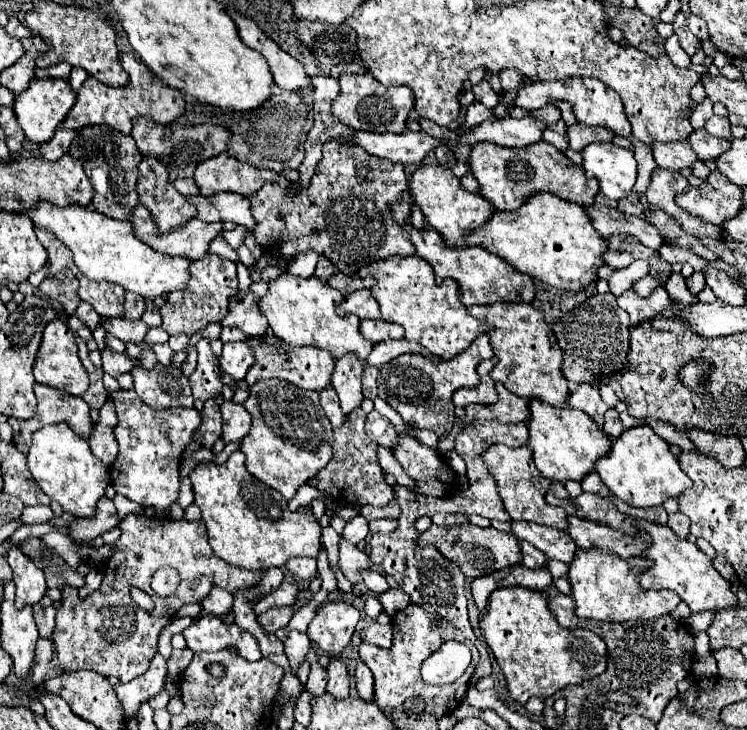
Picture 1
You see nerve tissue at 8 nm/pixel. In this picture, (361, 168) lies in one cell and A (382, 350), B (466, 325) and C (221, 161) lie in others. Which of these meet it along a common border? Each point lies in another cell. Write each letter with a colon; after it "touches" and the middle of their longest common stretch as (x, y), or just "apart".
A: apart
B: touches (383, 259)
C: touches (260, 188)

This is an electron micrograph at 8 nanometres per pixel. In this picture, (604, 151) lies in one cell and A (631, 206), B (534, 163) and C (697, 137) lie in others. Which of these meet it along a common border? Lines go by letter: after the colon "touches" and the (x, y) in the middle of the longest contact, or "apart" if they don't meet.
A: touches (628, 196)
B: touches (591, 178)
C: apart

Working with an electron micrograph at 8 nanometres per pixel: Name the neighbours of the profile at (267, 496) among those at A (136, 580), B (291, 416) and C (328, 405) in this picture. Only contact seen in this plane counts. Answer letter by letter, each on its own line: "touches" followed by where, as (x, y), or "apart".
A: touches (220, 556)
B: touches (259, 479)
C: apart

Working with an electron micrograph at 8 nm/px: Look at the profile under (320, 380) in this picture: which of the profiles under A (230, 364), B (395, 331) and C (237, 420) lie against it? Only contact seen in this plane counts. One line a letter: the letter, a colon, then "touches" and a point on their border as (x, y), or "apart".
A: touches (254, 357)
B: apart
C: apart

